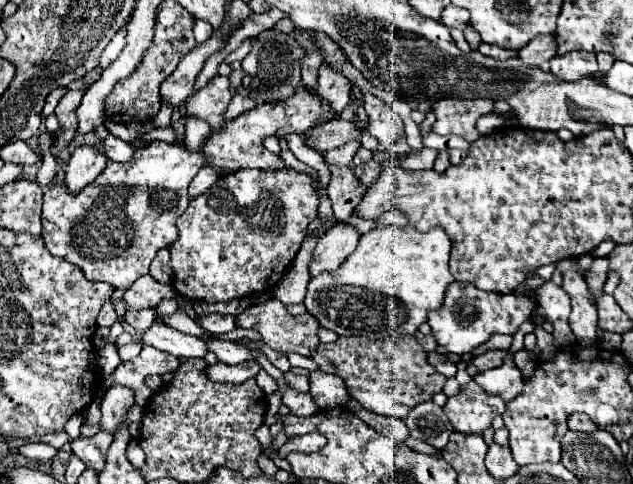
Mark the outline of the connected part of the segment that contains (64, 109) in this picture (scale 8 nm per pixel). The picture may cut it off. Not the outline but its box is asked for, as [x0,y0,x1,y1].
[53,90,83,152]

